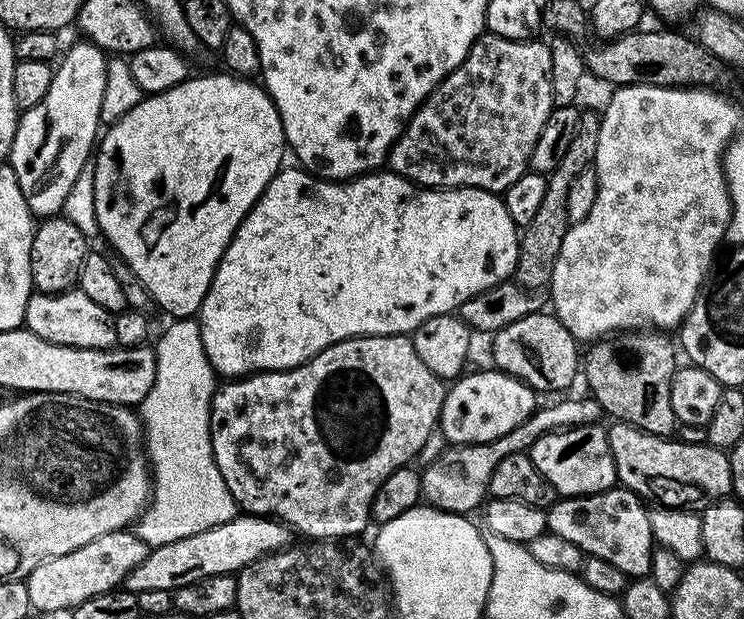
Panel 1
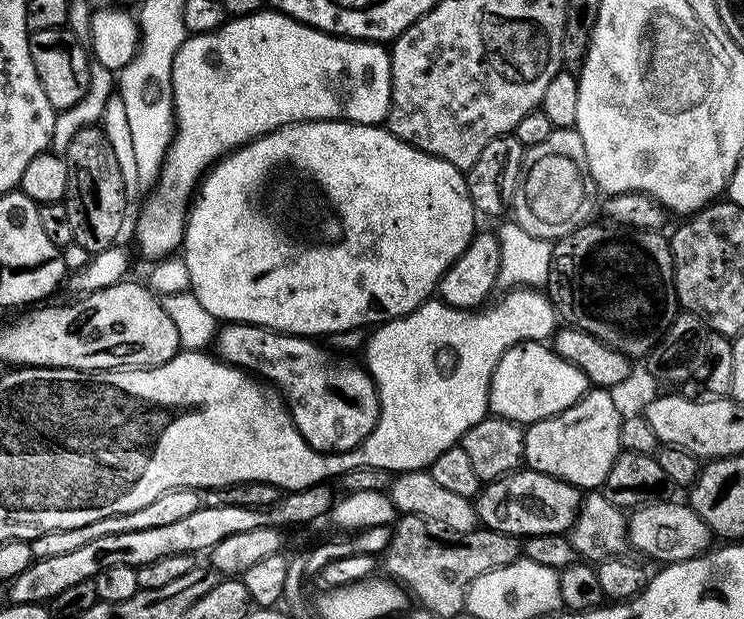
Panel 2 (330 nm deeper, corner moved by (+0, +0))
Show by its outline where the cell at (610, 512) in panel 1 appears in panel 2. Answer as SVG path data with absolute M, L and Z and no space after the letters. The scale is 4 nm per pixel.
M524 466L487 481L481 487L479 496L475 497L474 507L483 527L507 536L527 538L538 534L567 533L580 513L581 499L581 489L573 484Z

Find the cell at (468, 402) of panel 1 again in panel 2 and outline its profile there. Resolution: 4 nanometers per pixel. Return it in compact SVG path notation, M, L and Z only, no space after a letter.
M547 343L513 344L502 353L492 371L488 410L491 415L527 426L566 411L577 404L589 388L586 374L582 374L582 370L578 370L578 366L569 360L562 359Z

